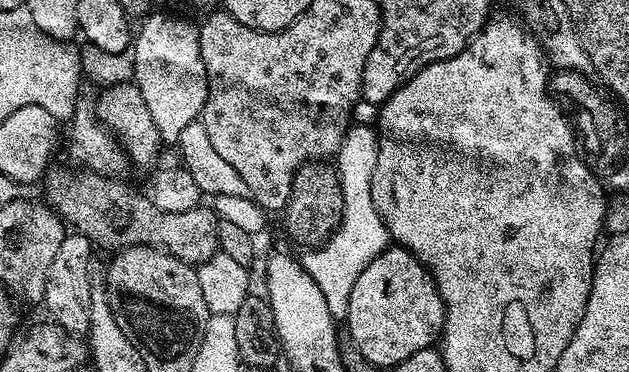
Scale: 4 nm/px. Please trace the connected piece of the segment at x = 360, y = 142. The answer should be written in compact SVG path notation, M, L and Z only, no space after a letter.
M353 123L340 143L340 151L334 157L334 167L340 177L344 213L340 226L333 232L326 243L313 247L306 259L310 278L322 290L326 306L332 319L337 322L347 321L350 290L364 267L389 247L390 237L372 197L372 175L378 158L378 133L375 127Z

